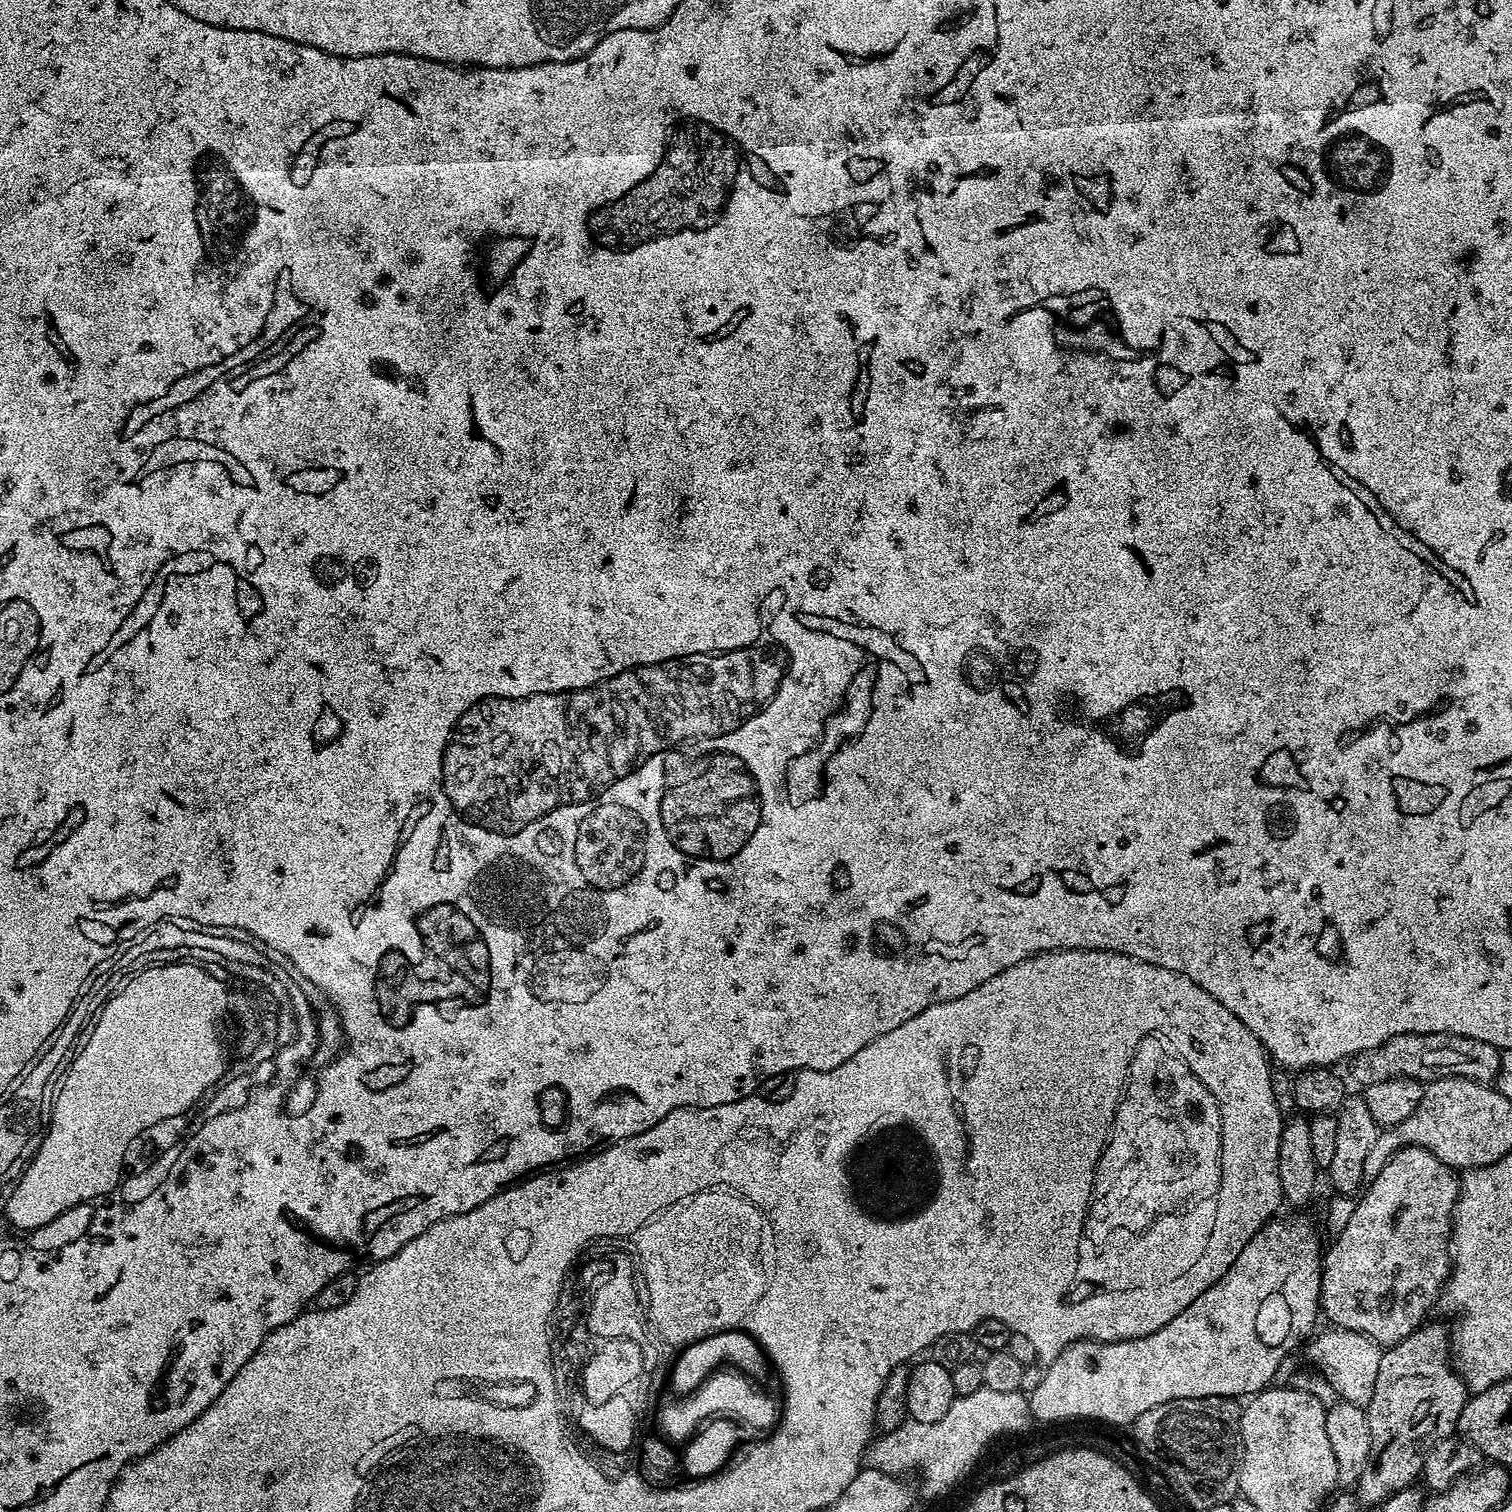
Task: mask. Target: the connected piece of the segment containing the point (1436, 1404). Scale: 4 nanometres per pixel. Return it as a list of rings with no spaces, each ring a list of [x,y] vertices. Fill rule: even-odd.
[[[1425,1322],[1402,1342],[1385,1347],[1378,1362],[1378,1378],[1374,1381],[1374,1394],[1366,1405],[1372,1439],[1372,1459],[1368,1461],[1360,1483],[1354,1492],[1361,1504],[1380,1504],[1396,1492],[1411,1488],[1421,1479],[1424,1471],[1424,1455],[1438,1441],[1457,1431],[1456,1423],[1462,1414],[1462,1406],[1470,1395],[1463,1378],[1450,1359],[1450,1332],[1440,1324]]]

